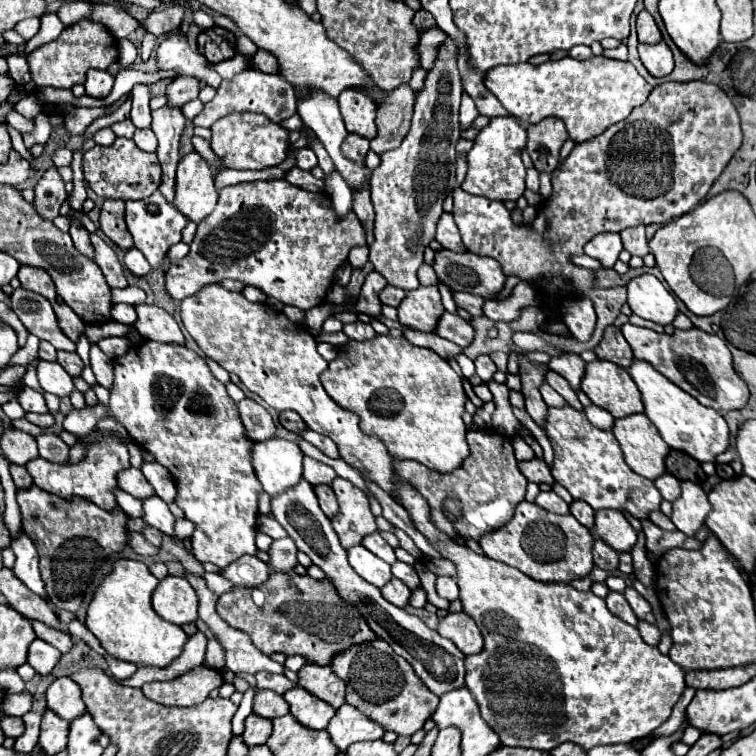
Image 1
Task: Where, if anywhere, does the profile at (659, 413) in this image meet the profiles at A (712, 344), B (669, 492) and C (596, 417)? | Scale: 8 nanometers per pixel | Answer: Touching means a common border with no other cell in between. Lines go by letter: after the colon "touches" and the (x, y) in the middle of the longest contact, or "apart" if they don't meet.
A: touches (678, 386)
B: apart
C: apart

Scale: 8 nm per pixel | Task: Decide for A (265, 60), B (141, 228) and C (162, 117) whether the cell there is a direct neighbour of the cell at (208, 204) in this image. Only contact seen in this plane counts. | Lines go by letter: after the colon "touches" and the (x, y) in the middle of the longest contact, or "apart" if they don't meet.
A: apart
B: touches (179, 212)
C: touches (174, 180)

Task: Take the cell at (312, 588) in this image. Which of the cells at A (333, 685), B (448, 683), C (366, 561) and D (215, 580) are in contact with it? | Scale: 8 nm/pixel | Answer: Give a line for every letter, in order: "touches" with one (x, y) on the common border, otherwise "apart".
A: touches (318, 665)
B: touches (353, 606)
C: apart
D: touches (226, 592)

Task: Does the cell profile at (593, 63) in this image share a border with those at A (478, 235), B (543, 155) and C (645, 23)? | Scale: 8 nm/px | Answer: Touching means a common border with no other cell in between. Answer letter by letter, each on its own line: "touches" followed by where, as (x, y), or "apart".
A: touches (617, 122)
B: touches (558, 118)
C: apart

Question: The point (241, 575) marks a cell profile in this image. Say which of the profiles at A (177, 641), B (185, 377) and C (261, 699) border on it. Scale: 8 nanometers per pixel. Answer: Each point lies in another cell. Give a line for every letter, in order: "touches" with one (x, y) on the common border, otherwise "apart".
A: apart
B: touches (238, 559)
C: apart

